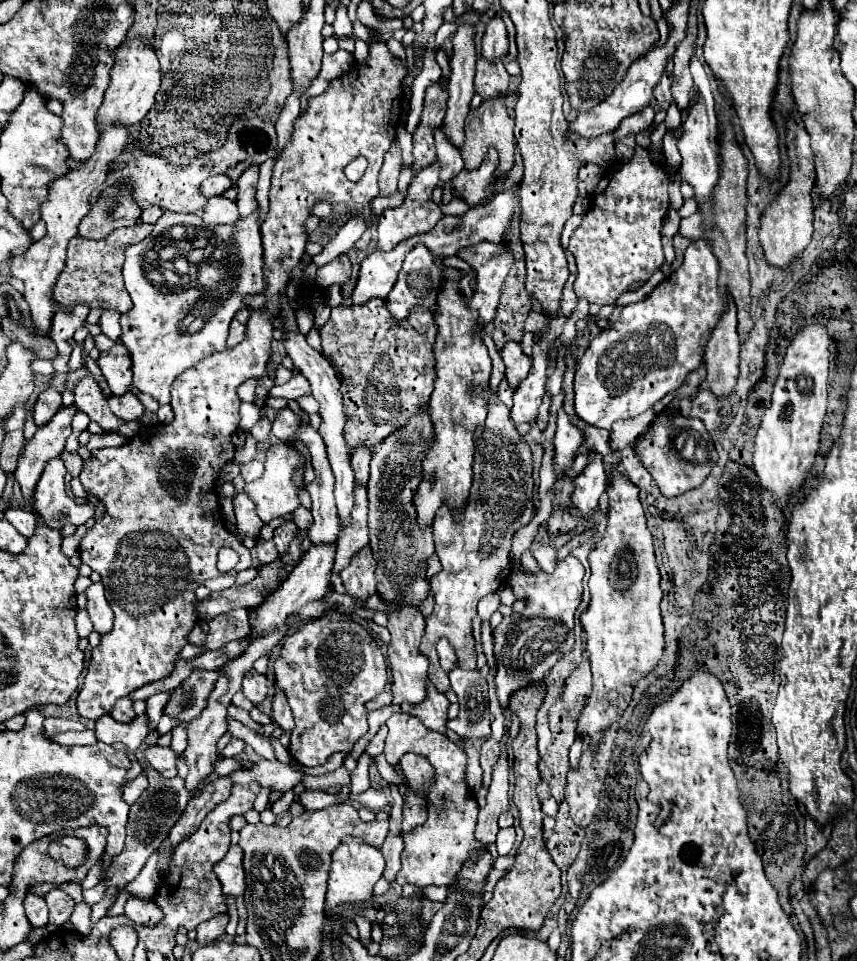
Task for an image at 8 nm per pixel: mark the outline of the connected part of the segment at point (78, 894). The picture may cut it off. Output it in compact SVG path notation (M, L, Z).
M65 883L63 885L60 885L59 888L65 891L65 893L69 894L73 898L75 903L83 901L82 887L80 883Z

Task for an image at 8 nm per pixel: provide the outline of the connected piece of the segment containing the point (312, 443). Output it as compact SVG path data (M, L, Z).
M301 423L297 429L299 439L309 449L311 465L315 471L315 481L307 485L307 491L311 495L311 513L313 513L313 527L307 531L313 545L317 543L333 543L339 535L339 523L337 523L337 507L333 497L333 485L335 477L325 453L325 443L321 441L319 433L309 425Z

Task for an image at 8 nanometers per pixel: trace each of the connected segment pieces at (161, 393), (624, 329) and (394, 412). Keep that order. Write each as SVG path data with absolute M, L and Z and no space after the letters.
M257 211L245 217L245 221L213 229L213 261L203 261L199 265L187 263L187 269L181 265L181 261L161 261L157 255L157 243L149 243L149 239L129 245L125 251L123 279L133 301L133 309L121 315L121 343L129 349L133 359L133 385L141 393L151 395L159 405L165 405L171 399L171 383L179 373L201 361L201 357L225 349L229 323L241 309L241 297L265 291L265 263Z
M691 241L683 265L647 299L623 307L619 319L591 341L575 373L575 411L585 423L611 429L619 419L637 417L675 391L687 373L701 365L709 333L725 311L721 295L717 311L717 273L719 263L709 243Z
M371 299L363 305L339 305L331 309L331 317L319 335L325 355L343 373L341 393L347 413L345 441L349 441L349 447L357 441L369 447L379 445L417 407L429 401L435 379L433 345L437 339L437 325L429 309L417 307L397 325L389 317L383 299Z

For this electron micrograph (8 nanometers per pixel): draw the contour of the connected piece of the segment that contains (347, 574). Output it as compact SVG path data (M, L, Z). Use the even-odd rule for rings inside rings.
M365 545L353 555L351 563L339 573L347 593L359 599L373 595L377 591L375 589L375 567L377 567L377 561L373 559L371 547Z

